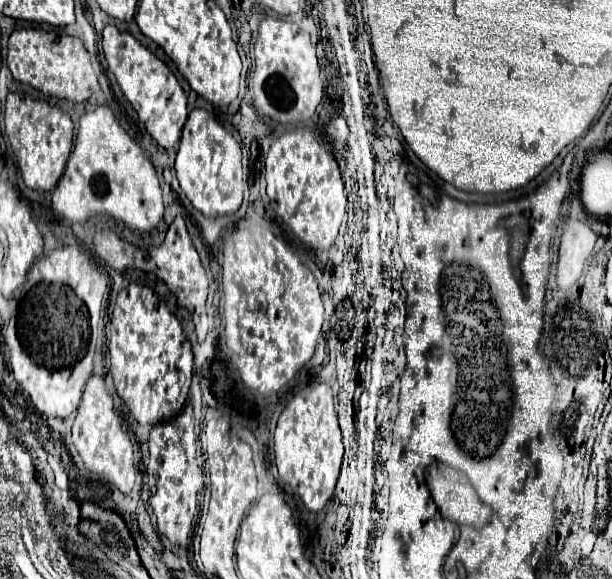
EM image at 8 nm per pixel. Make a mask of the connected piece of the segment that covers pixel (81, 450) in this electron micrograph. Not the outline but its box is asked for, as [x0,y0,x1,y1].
[76,376,136,494]

